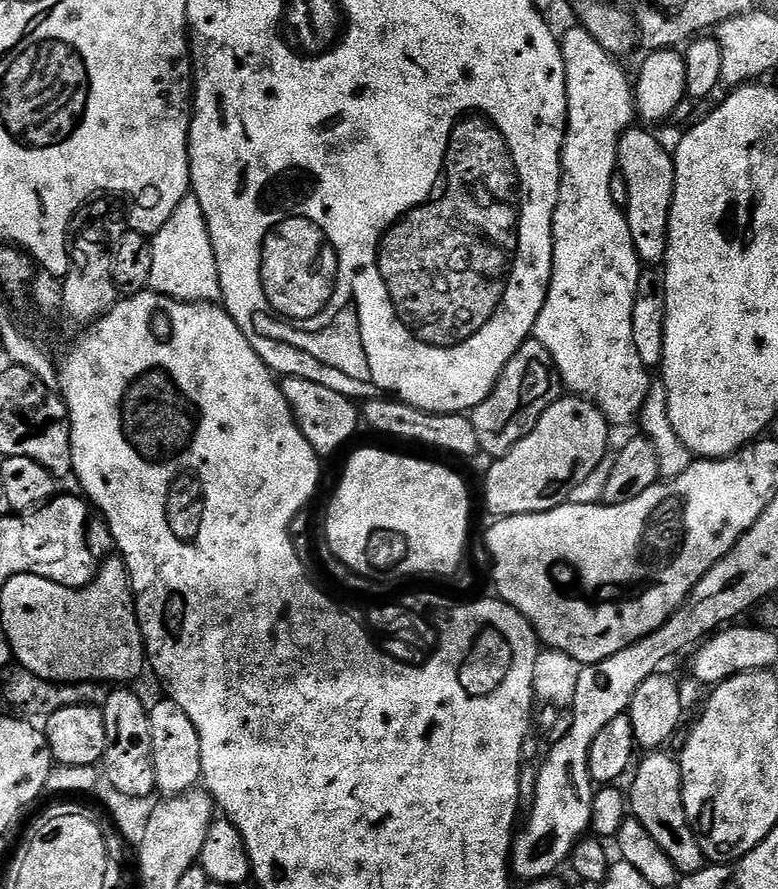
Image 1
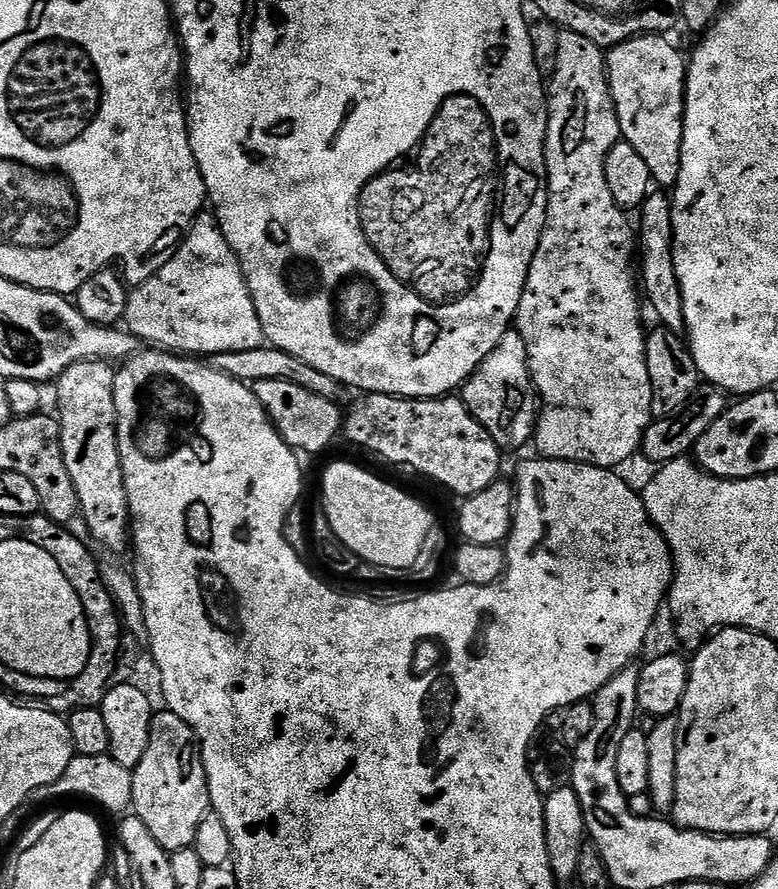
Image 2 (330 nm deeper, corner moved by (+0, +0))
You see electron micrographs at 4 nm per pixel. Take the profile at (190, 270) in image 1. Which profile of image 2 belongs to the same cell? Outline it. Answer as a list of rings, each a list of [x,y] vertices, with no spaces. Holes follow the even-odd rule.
[[[205,210],[192,222],[183,240],[162,266],[146,282],[131,289],[124,315],[127,331],[141,342],[157,349],[193,358],[211,358],[234,350],[258,350],[265,347],[262,322],[258,322],[258,310],[254,310],[254,298],[246,286],[242,266],[230,250],[230,242],[216,224],[215,215]]]

